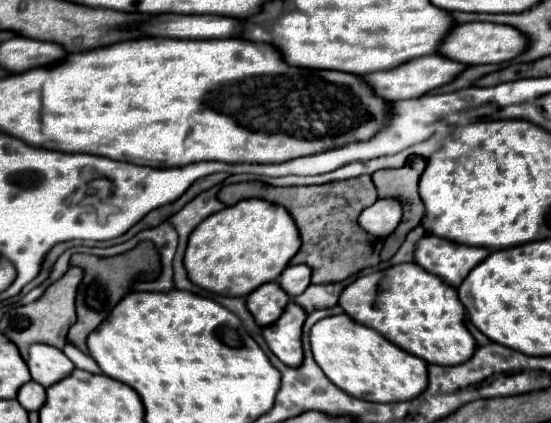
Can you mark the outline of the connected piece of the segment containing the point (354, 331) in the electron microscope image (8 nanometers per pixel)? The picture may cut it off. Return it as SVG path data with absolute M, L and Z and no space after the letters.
M338 314L338 316L328 316L318 320L312 330L310 330L310 342L312 342L312 354L322 372L346 394L354 398L362 398L368 402L402 402L402 400L412 400L422 394L422 390L428 386L428 370L426 362L420 360L414 354L404 352L396 344L388 342L382 334L378 334L372 328L366 328L358 322L354 322L348 314Z

